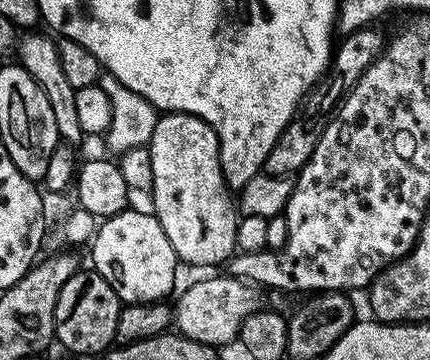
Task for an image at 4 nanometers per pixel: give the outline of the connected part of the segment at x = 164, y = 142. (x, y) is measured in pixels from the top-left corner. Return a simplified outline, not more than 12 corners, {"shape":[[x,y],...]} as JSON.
{"shape":[[164,113],[150,198],[177,260],[227,264],[238,207],[220,142]]}

